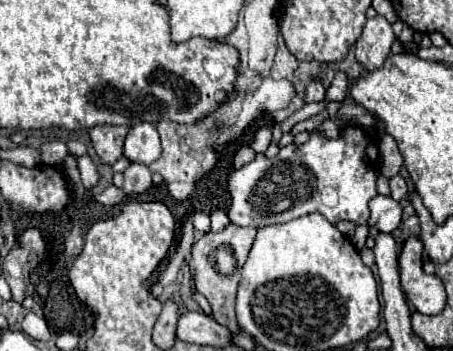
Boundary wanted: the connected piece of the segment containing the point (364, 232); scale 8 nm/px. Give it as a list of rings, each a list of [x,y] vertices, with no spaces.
[[[359,225],[356,227],[355,234],[351,241],[357,249],[361,250],[365,247],[366,240],[369,236],[369,228],[367,225]]]

